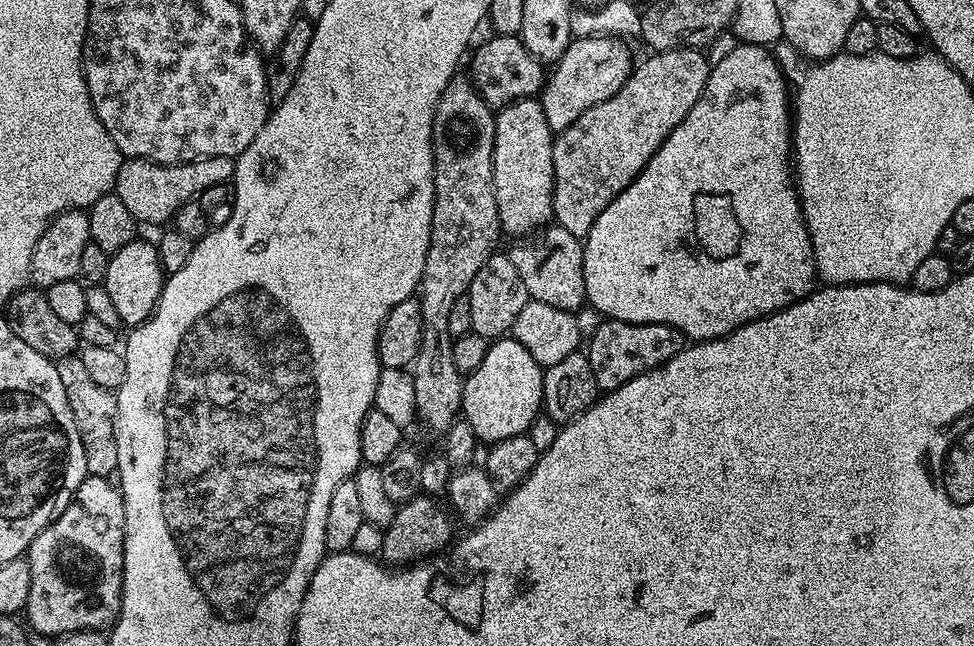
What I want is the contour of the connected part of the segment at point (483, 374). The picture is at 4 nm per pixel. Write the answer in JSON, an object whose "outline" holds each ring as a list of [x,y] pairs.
{"outline":[[[501,338],[489,343],[482,366],[466,377],[460,410],[462,418],[470,422],[477,441],[491,446],[506,438],[527,433],[536,416],[541,415],[544,403],[544,369],[522,342]]]}

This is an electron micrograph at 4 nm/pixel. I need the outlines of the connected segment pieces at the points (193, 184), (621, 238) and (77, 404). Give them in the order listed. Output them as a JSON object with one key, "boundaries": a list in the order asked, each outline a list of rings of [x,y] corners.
{"boundaries":[[[[201,156],[185,164],[156,164],[152,160],[125,159],[118,170],[114,194],[122,198],[126,210],[134,214],[141,225],[164,224],[188,200],[219,184],[227,185],[236,175],[236,161],[231,156]]],[[[737,43],[726,58],[711,65],[708,81],[690,114],[679,126],[658,146],[654,158],[646,162],[646,166],[598,214],[594,226],[588,235],[583,237],[584,245],[584,281],[586,282],[586,300],[601,317],[610,320],[621,320],[631,324],[669,324],[674,326],[685,338],[692,342],[717,340],[720,336],[728,336],[743,324],[771,316],[773,312],[781,312],[783,308],[805,300],[817,287],[816,263],[814,250],[810,242],[808,227],[800,209],[800,197],[796,194],[794,168],[790,163],[793,139],[793,113],[790,111],[790,85],[777,64],[775,55],[767,47],[756,44]]],[[[73,354],[61,358],[55,365],[58,376],[62,381],[62,388],[66,391],[71,413],[74,414],[74,422],[78,428],[79,438],[82,439],[83,454],[86,456],[88,473],[96,477],[111,477],[118,470],[115,428],[116,395],[111,389],[98,386],[96,382],[91,381],[90,374],[87,373],[86,366],[83,365],[79,355]]]]}

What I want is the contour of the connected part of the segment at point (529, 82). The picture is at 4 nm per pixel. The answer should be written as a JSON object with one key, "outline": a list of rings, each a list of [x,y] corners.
{"outline":[[[493,35],[493,40],[488,40],[476,53],[473,51],[472,56],[472,73],[470,79],[476,86],[476,91],[480,97],[485,100],[493,110],[499,110],[511,104],[513,100],[526,100],[535,97],[537,93],[543,89],[546,83],[546,68],[543,63],[536,60],[535,57],[528,52],[519,35],[501,36]]]}

